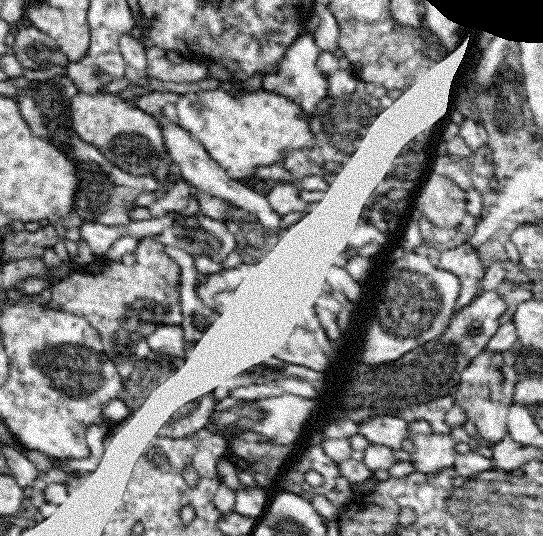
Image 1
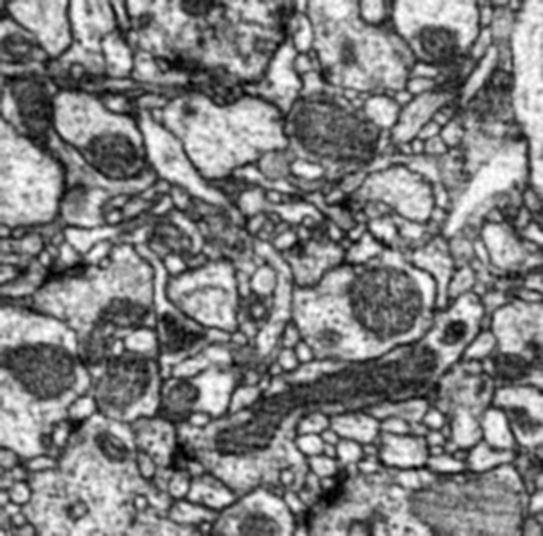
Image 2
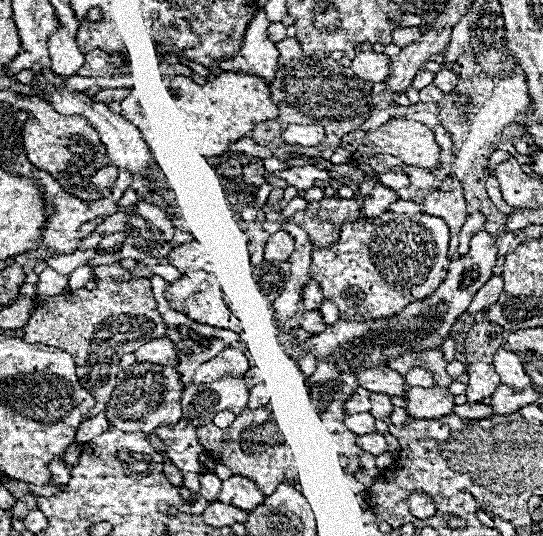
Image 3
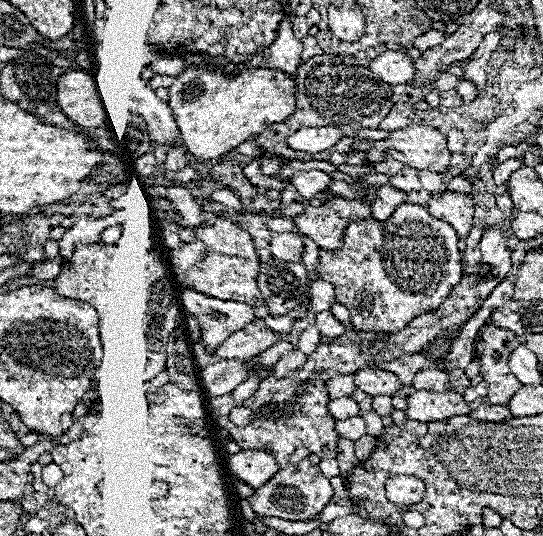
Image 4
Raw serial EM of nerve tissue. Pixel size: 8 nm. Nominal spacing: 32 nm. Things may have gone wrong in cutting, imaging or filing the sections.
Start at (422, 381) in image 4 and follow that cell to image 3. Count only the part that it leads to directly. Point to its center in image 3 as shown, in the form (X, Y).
(418, 377)

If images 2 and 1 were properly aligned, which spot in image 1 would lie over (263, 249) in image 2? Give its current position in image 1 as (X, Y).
(340, 281)

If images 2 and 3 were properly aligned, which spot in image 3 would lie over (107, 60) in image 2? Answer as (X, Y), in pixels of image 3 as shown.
(56, 62)

